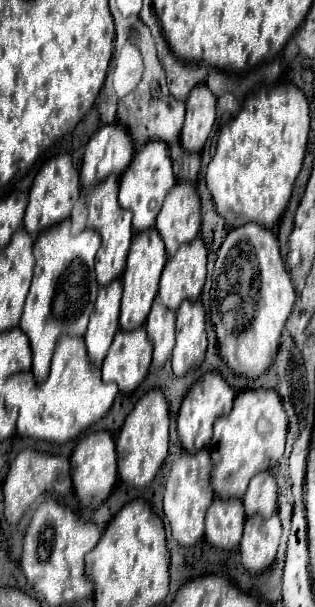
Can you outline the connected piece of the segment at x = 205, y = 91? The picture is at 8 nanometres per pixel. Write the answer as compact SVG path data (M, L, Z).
M199 84L191 90L187 98L187 114L185 114L185 124L181 130L181 146L187 152L201 152L217 118L215 110L215 96L213 92L205 86Z

